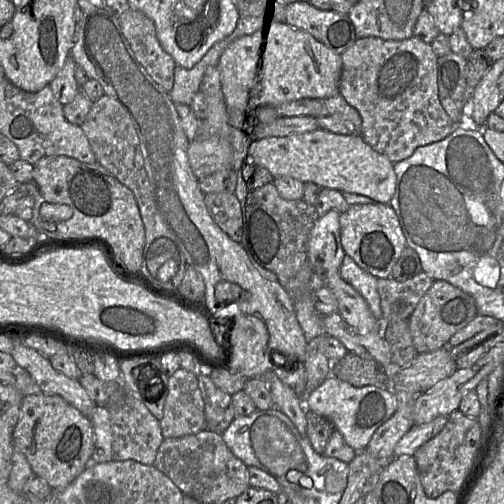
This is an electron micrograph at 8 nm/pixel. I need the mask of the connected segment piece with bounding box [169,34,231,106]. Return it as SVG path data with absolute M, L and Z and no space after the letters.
M231 34L217 42L207 53L189 69L176 65L174 82L169 97L172 102L190 105L193 96L199 91L202 78L208 66L216 64L228 44Z

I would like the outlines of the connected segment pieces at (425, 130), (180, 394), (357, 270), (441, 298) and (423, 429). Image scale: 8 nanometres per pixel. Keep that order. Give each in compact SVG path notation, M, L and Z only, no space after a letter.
M416 36L404 40L384 40L378 37L358 38L341 54L342 71L339 92L362 118L361 137L375 151L392 163L409 158L417 148L447 137L455 123L444 110L438 92L438 56L431 46Z
M179 368L168 377L159 425L164 439L180 438L206 429L204 401L192 372Z
M345 255L340 268L341 278L351 285L367 302L376 318L382 317L377 277L363 270L349 255Z
M434 280L407 320L415 349L420 354L444 347L476 315L478 311L472 296L446 281Z
M438 416L432 421L414 425L397 442L393 449L394 456L409 455L413 456L415 451L425 442L436 436L445 426L448 416Z

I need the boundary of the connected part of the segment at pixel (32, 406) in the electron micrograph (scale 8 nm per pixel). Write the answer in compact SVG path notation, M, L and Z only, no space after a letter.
M43 392L23 396L19 420L12 433L13 450L23 453L34 473L52 489L68 486L87 467L94 450L92 424L58 395Z

